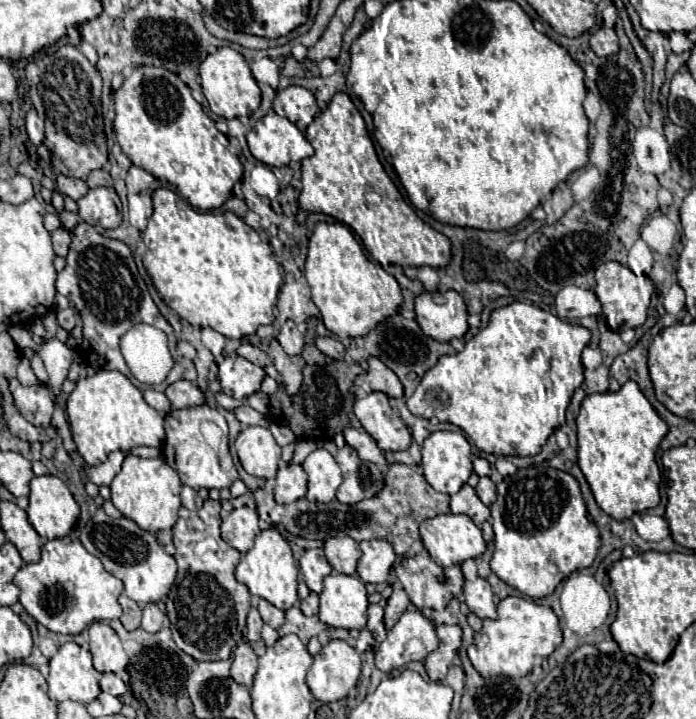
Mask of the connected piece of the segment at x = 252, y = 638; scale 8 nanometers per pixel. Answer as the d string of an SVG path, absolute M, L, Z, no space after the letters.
M251 608L249 616L247 616L247 634L245 634L245 638L249 642L257 642L261 638L261 626L263 626L263 620L261 620L259 612L255 608Z

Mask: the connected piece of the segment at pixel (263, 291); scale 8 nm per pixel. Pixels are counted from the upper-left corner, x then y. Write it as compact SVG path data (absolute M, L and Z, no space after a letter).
M157 188L151 197L153 214L142 233L148 248L143 264L165 304L189 324L209 326L225 338L251 336L257 326L271 324L275 320L273 308L277 304L277 294L283 284L271 246L233 212L201 212L169 188Z

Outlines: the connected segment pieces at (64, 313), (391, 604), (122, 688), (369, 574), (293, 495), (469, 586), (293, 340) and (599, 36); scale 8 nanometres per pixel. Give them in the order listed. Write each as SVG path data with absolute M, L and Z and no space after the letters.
M67 308L67 310L59 310L57 312L57 320L59 320L59 326L65 328L67 332L71 332L77 324L77 312L73 308Z
M393 590L393 594L387 600L387 606L385 606L385 628L391 630L409 606L411 606L411 600L409 600L407 592L405 590Z
M103 674L103 676L101 676L99 686L101 686L101 690L103 690L103 692L113 694L113 696L117 696L117 698L119 698L119 696L123 696L123 694L127 692L125 682L123 682L121 678L117 678L115 674Z
M363 540L359 544L363 556L359 558L357 574L361 576L361 580L371 584L385 582L395 562L393 544L387 540Z
M283 464L275 478L275 502L291 504L307 492L307 474L299 464Z
M477 578L473 582L467 582L463 598L465 598L465 604L469 606L469 610L473 614L477 614L481 620L485 620L485 618L495 620L497 618L493 592L491 592L491 586L487 580Z
M287 320L283 326L281 326L281 332L279 332L279 336L277 336L277 340L279 340L279 344L281 344L281 348L287 352L287 354L301 354L301 350L303 350L303 334L297 330L297 326L295 326L295 322L291 322L291 320Z
M599 28L593 32L589 44L597 56L611 56L619 52L619 38L611 28Z

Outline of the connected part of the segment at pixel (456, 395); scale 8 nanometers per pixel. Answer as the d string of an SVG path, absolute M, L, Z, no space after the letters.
M513 302L493 310L489 324L479 330L461 352L439 358L407 400L407 408L415 416L437 418L439 422L459 426L483 452L495 456L535 456L553 430L563 424L571 396L583 384L581 352L589 340L591 332L587 328L563 322L533 304Z

